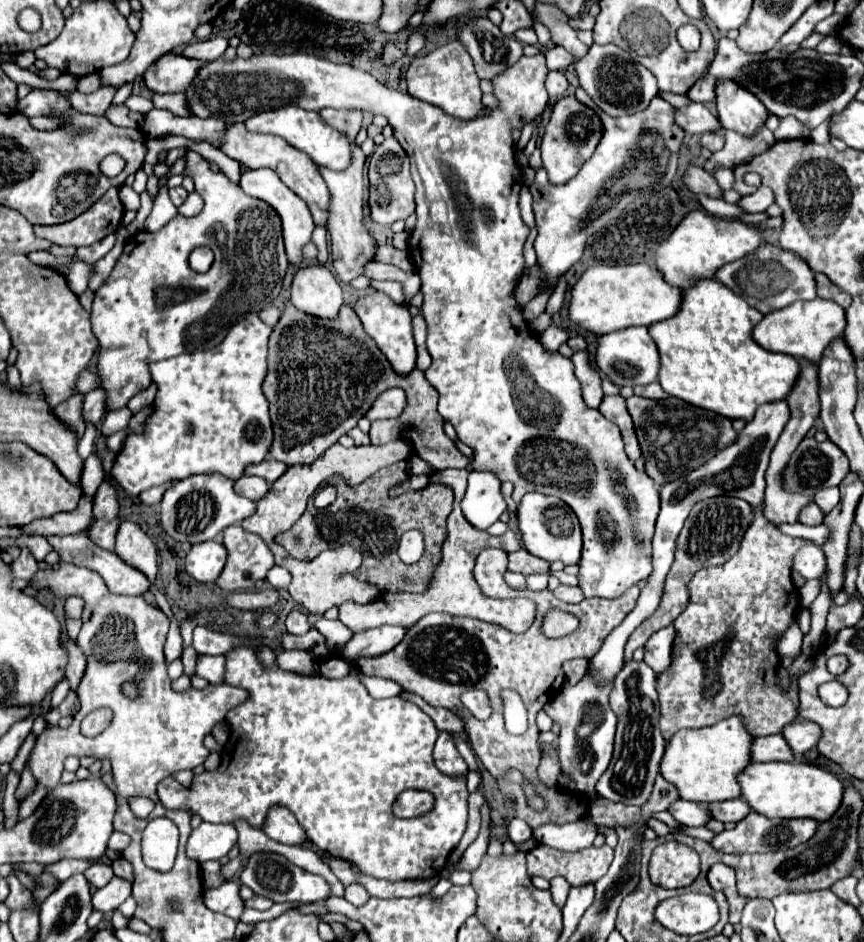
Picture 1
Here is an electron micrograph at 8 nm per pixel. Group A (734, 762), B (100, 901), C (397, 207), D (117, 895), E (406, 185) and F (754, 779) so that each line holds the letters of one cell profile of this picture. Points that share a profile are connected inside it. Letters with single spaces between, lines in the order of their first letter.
A
B D
C E
F

